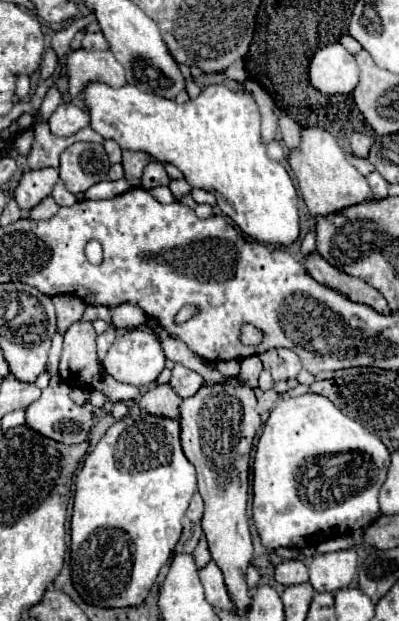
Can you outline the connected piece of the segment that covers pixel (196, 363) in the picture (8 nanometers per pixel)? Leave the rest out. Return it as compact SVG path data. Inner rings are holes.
M146 320L146 324L152 326L152 328L156 330L156 334L162 338L162 348L164 348L168 360L184 364L186 368L202 374L202 376L204 376L206 380L210 380L210 382L226 382L226 380L228 380L228 376L222 376L218 370L210 370L210 368L202 362L202 358L200 358L198 354L194 354L194 352L192 352L184 342L180 342L178 338L174 340L174 338L172 338L164 328L160 328L154 320Z

